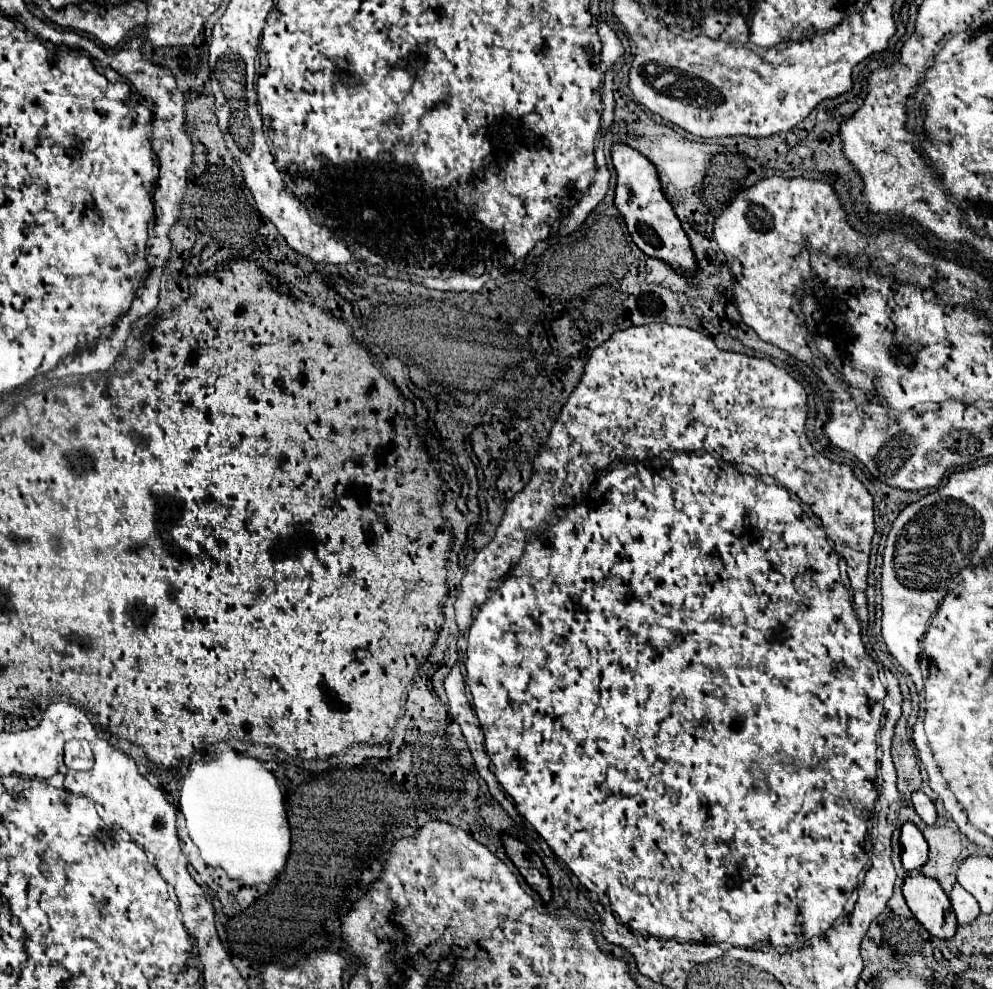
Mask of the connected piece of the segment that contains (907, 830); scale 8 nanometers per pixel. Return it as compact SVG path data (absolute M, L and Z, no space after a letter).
M904 823L900 833L900 845L902 845L902 863L912 873L918 871L926 859L928 859L928 843L922 835L922 831L914 823Z

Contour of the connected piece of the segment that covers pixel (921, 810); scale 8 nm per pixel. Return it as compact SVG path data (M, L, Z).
M914 791L912 793L912 805L914 805L916 813L922 817L922 821L926 825L934 825L934 821L936 821L936 809L934 809L934 803L930 801L928 795L924 795L922 791Z

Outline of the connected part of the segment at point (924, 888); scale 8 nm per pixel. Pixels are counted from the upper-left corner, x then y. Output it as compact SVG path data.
M922 873L906 875L902 891L914 917L934 937L950 939L956 933L956 917L952 915L950 899L936 879Z

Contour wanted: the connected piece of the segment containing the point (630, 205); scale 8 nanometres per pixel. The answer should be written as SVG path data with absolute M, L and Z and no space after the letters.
M624 143L612 145L612 163L614 163L616 175L618 175L614 207L624 217L628 233L632 235L638 249L650 257L666 261L680 273L692 275L696 271L696 259L692 255L688 237L684 235L680 221L676 219L672 205L668 203L668 199L662 193L656 167L642 153L638 153L636 149L632 149Z

